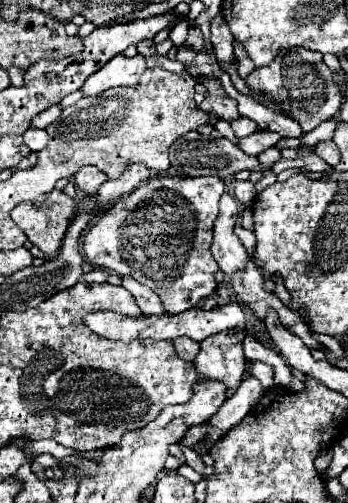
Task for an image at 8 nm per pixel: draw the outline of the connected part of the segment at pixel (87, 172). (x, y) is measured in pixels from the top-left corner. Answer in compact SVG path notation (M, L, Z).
M82 167L76 175L74 175L74 183L76 187L84 193L84 195L92 195L94 191L98 191L98 187L106 181L108 177L94 167Z

